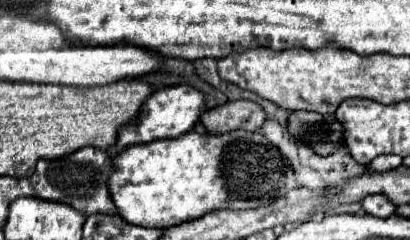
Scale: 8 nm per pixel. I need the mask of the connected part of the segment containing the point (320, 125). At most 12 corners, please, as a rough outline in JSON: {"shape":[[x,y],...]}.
{"shape":[[288,115],[290,135],[326,157],[346,147],[334,115]]}

